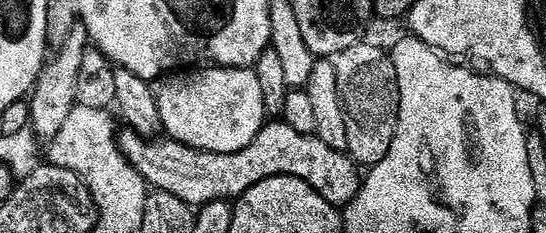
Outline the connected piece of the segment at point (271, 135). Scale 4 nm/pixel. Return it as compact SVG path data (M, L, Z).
M282 122L264 123L257 138L253 138L245 150L237 150L233 154L202 152L170 138L148 139L130 130L120 131L117 139L128 162L152 189L173 194L173 198L181 198L181 202L192 206L218 200L234 202L257 186L257 182L265 182L265 178L274 176L301 178L313 186L325 202L336 206L351 204L359 193L361 168L347 152L333 150L333 146L325 146L318 136L306 136Z

